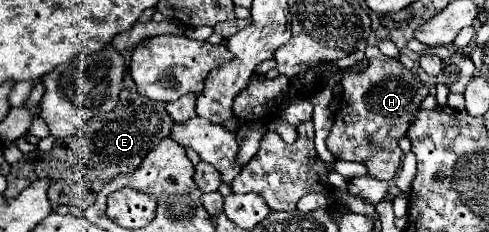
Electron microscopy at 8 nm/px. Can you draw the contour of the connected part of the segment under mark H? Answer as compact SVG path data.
M366 47L368 67L360 73L344 71L342 99L334 115L334 125L326 139L328 151L340 161L368 163L368 171L376 179L394 179L402 151L398 141L410 127L410 115L422 107L428 87L412 69L406 69L398 57L386 57L378 47Z

